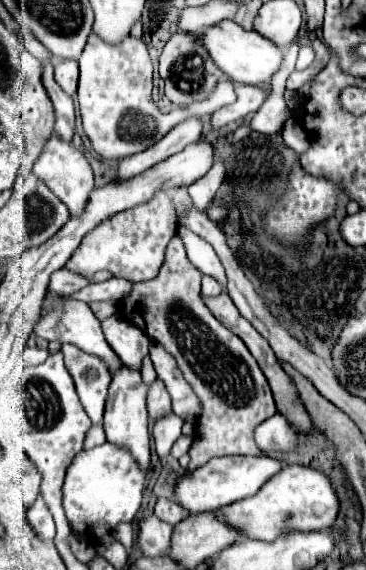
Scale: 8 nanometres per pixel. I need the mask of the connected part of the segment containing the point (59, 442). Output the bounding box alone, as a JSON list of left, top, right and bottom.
[17,350,91,538]

